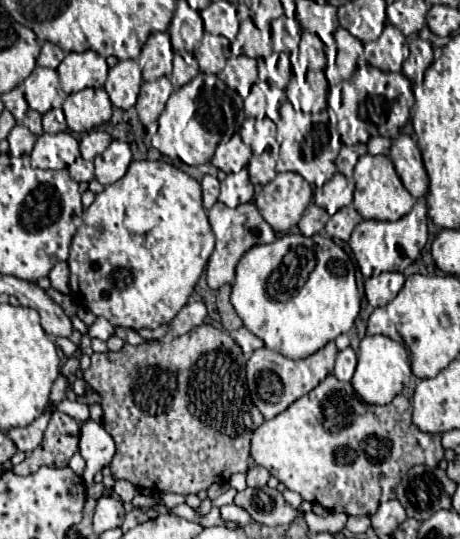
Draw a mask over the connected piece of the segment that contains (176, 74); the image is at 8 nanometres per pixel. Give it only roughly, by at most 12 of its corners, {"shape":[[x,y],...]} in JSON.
{"shape":[[175,50],[171,84],[185,86],[199,74],[195,56]]}

